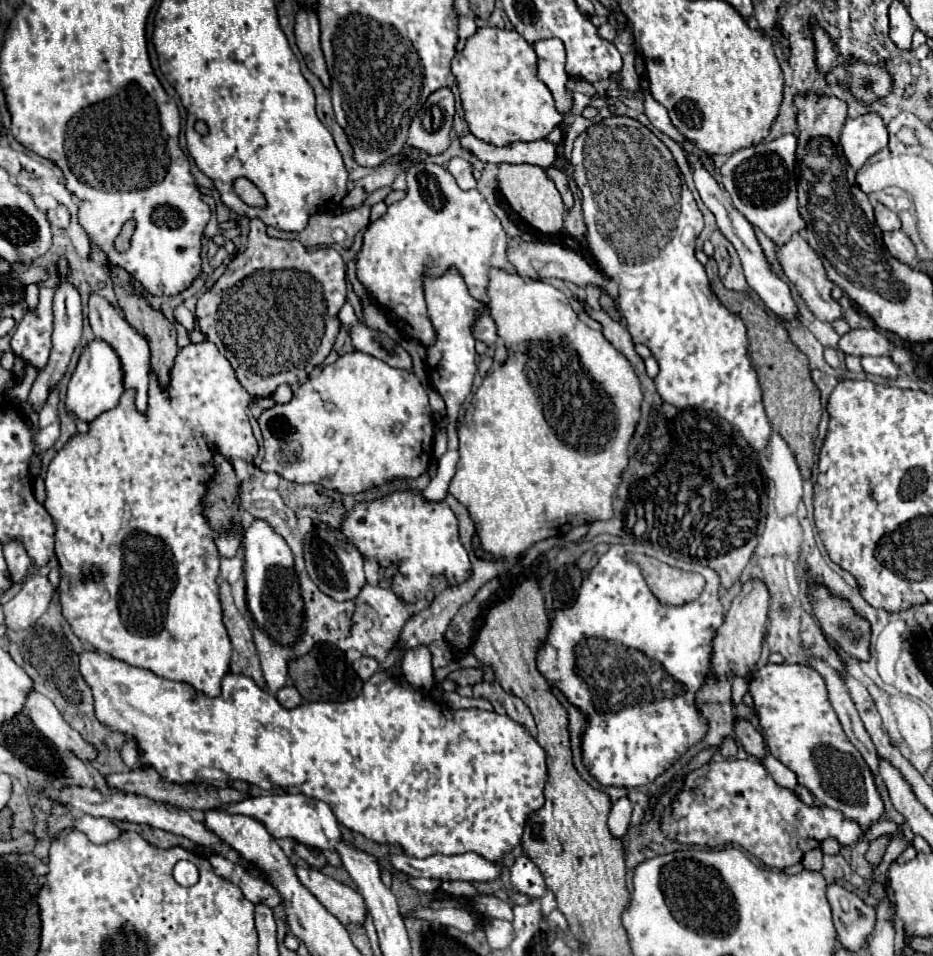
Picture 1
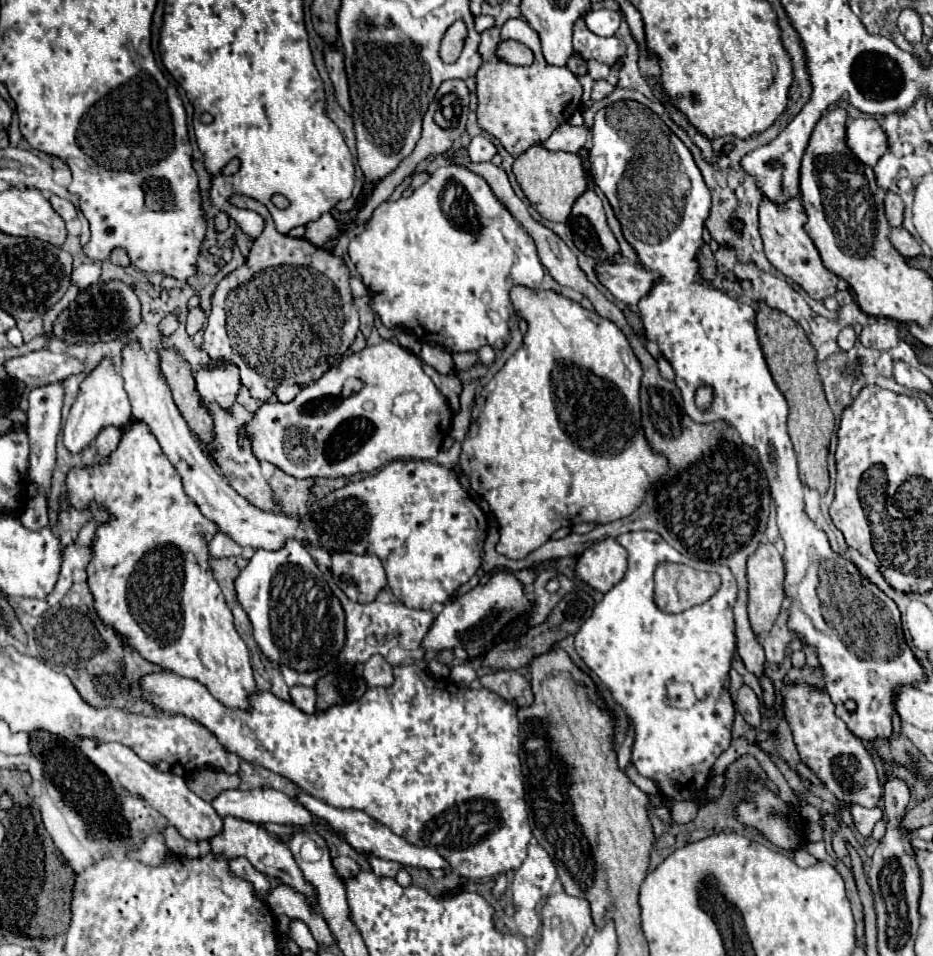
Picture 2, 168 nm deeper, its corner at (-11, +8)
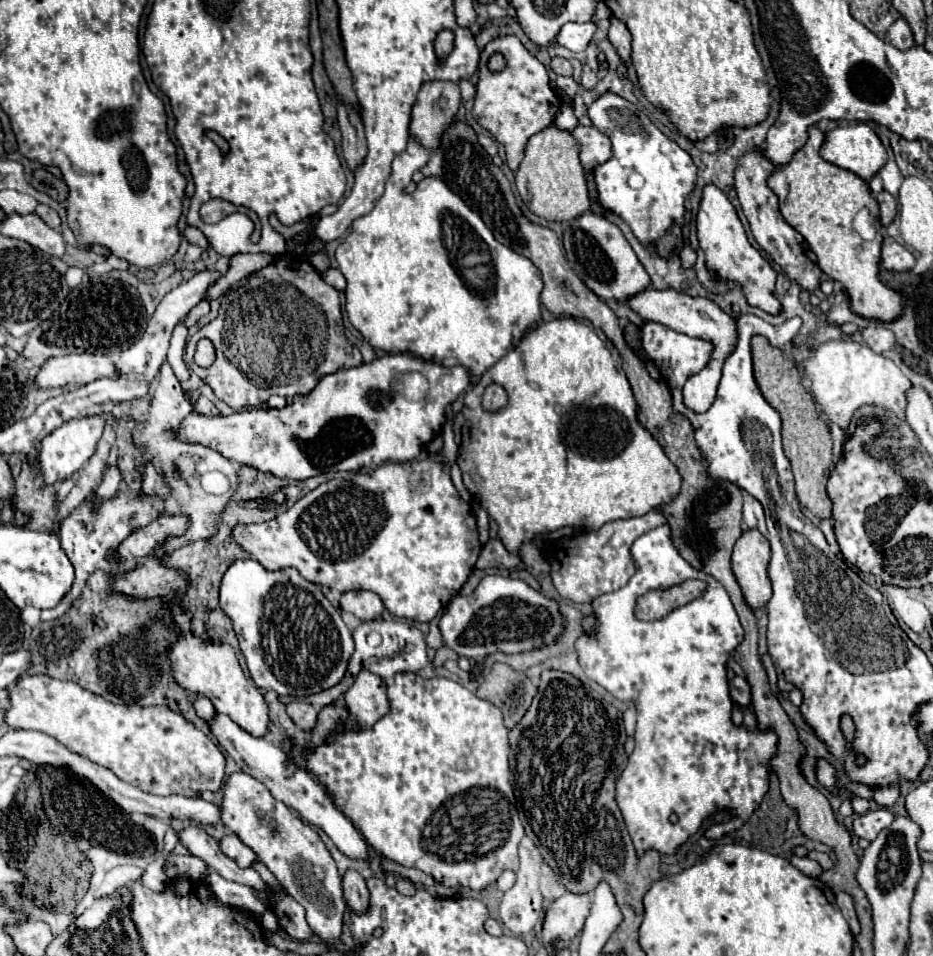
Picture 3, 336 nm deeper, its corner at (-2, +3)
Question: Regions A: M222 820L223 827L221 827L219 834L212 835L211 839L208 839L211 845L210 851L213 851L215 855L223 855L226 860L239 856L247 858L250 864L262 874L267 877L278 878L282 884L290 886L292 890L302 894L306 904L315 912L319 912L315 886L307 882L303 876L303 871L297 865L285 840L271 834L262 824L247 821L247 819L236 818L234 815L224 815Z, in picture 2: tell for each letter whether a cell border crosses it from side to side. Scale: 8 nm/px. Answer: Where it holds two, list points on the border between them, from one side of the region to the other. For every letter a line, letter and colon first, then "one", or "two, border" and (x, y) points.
A: one

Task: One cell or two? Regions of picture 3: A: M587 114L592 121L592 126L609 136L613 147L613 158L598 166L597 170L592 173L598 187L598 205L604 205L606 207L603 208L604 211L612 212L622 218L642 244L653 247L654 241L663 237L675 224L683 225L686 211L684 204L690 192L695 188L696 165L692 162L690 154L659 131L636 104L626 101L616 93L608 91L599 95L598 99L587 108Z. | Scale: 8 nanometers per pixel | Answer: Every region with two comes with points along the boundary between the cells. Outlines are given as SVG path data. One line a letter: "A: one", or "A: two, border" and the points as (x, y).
A: one

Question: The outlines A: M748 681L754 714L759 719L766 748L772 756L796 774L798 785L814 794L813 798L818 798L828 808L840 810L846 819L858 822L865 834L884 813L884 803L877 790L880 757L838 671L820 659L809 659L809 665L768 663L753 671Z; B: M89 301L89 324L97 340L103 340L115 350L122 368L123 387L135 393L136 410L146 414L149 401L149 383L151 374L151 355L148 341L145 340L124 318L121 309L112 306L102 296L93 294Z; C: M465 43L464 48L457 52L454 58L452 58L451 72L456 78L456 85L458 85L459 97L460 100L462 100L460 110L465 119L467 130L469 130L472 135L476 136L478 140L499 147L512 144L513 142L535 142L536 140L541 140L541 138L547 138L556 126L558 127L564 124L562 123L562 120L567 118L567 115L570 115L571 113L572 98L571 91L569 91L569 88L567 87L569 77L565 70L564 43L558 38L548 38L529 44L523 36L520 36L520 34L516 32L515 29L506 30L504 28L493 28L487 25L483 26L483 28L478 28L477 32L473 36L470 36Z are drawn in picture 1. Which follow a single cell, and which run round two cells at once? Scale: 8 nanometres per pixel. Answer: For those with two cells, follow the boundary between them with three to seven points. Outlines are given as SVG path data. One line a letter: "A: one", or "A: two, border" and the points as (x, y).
A: two, border (809, 664), (823, 677), (829, 701), (845, 736), (858, 750), (876, 781)
B: one
C: two, border (531, 44), (536, 56), (537, 77), (551, 92), (555, 106), (567, 114)

